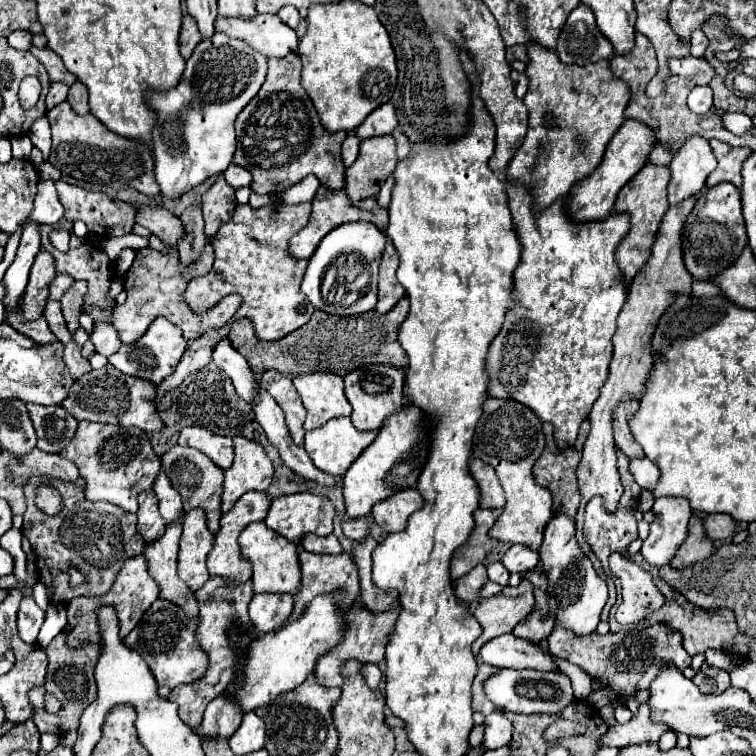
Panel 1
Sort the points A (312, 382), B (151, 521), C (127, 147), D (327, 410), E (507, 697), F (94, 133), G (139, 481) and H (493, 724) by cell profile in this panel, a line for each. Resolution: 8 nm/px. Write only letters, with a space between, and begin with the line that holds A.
A D
B
C F
E
G
H

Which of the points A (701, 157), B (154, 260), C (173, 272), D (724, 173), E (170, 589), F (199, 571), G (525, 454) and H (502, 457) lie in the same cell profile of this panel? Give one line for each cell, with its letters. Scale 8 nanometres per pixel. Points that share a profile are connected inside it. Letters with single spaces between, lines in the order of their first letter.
A
B C
D
E
F
G H

